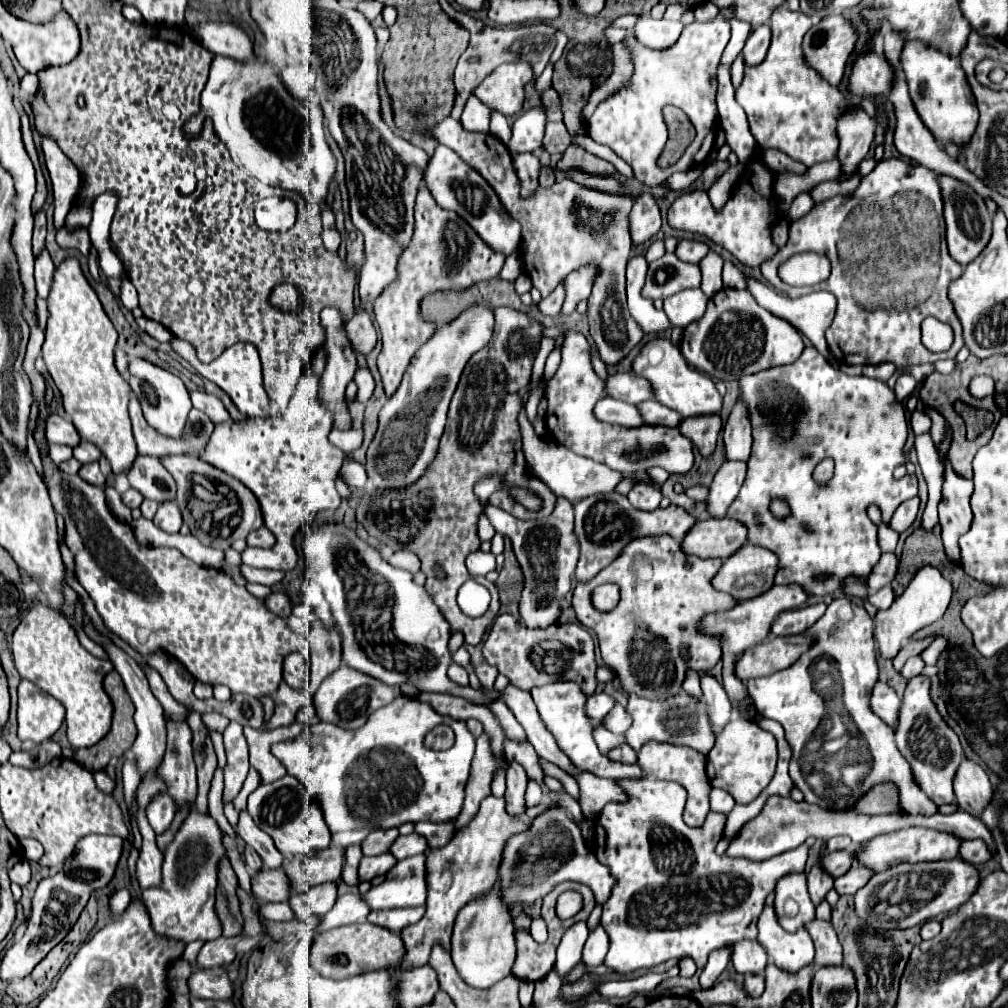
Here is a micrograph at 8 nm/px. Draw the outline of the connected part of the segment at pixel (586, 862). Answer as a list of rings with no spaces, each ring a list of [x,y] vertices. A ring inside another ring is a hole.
[[[554,805],[550,811],[534,819],[526,833],[510,837],[498,873],[502,883],[502,897],[508,905],[516,901],[522,901],[524,905],[534,903],[562,881],[578,881],[588,885],[594,891],[596,903],[604,903],[612,891],[612,875],[608,875],[608,869],[596,859],[594,853],[590,853],[578,825],[560,805]],[[540,869],[544,869],[544,877],[536,875]]]

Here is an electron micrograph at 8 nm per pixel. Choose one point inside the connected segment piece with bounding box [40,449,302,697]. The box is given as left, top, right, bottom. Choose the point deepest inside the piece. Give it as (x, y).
(152, 597)

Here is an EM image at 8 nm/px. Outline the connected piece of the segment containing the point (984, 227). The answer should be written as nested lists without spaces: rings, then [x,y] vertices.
[[[942,175],[940,177],[940,187],[944,195],[944,219],[946,219],[946,241],[948,249],[954,261],[958,261],[962,267],[972,263],[982,249],[988,245],[990,235],[992,235],[992,217],[986,209],[986,203],[980,195],[970,185],[964,185],[952,177]]]

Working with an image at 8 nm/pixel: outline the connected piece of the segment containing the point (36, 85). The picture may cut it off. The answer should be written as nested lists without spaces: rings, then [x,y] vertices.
[[[26,75],[22,81],[20,81],[20,87],[22,87],[22,91],[28,95],[28,97],[34,97],[36,93],[38,93],[38,89],[40,89],[40,81],[38,81],[38,77],[36,75]]]

